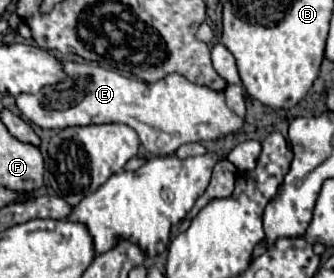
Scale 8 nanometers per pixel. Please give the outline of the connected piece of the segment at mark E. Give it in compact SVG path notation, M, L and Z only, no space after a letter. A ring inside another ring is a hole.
M62 59L62 67L66 73L64 81L46 85L34 95L24 93L16 97L22 117L42 129L122 123L138 133L146 151L152 155L170 155L184 143L216 141L220 137L234 135L244 127L244 119L226 105L224 91L190 83L180 73L170 73L156 83L144 83L104 67L96 67L94 63Z

